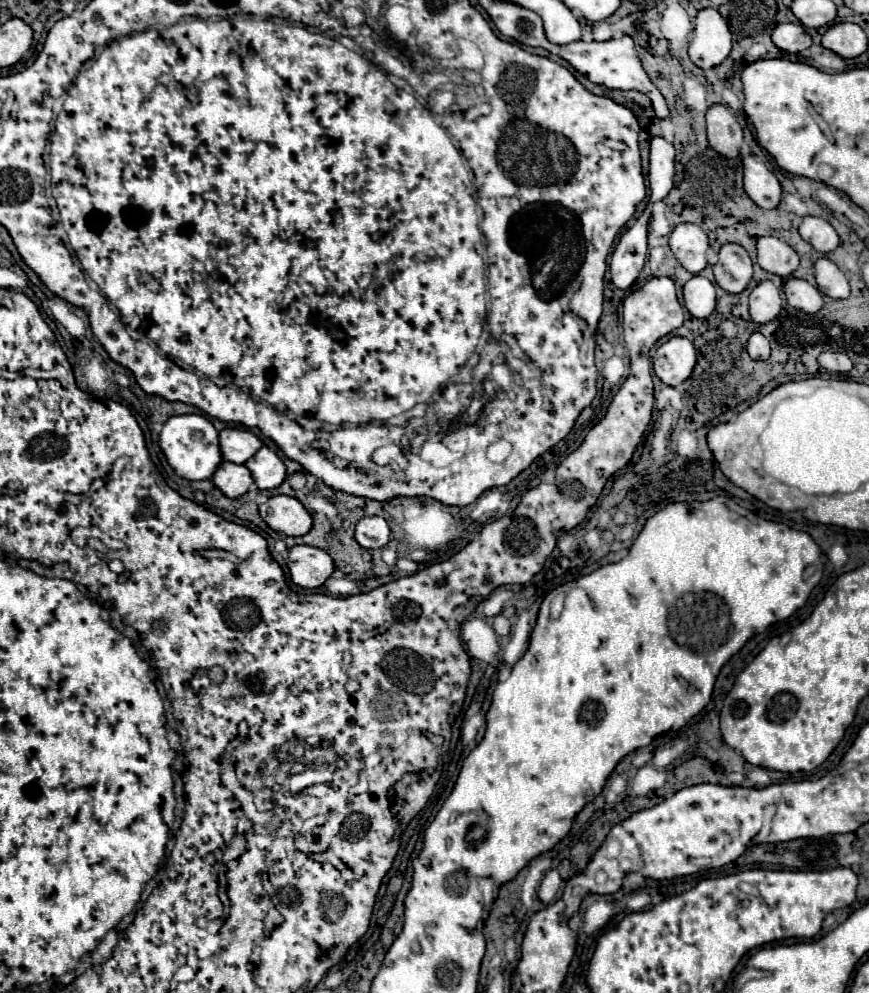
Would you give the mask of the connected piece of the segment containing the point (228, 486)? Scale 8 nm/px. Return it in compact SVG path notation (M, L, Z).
M222 461L212 475L212 483L230 499L236 499L248 491L252 485L250 471L244 465Z

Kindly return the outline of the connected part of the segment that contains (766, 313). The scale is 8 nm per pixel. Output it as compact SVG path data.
M760 281L752 291L750 291L750 317L752 321L764 325L772 319L782 309L782 299L780 299L780 289L772 281Z

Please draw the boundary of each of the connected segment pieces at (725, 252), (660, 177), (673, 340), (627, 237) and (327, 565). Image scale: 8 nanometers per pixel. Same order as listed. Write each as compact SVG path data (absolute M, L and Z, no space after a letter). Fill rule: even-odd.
M726 243L718 251L718 263L714 265L716 283L728 293L740 293L752 279L752 261L744 247Z
M654 137L650 141L650 205L662 201L672 189L674 179L674 145L664 137Z
M670 337L654 353L654 371L666 385L680 385L686 381L696 365L696 349L686 337Z
M650 205L636 219L636 223L622 233L612 253L610 275L612 275L612 283L620 289L628 289L644 267L646 253L648 253L648 245L646 245L648 219L650 219Z
M294 545L288 551L288 571L290 579L296 585L304 589L314 589L324 585L324 581L332 575L334 561L322 549L308 545Z

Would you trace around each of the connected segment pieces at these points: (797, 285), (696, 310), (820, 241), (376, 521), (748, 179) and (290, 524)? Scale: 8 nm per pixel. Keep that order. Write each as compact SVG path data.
M788 277L788 281L784 283L784 295L790 307L808 313L816 313L824 305L820 291L814 285L810 285L806 279Z
M694 275L684 285L684 305L690 311L690 315L694 315L698 319L706 319L716 307L714 285L706 277Z
M804 217L798 227L798 233L802 235L804 241L808 241L820 253L830 253L840 243L834 227L820 217Z
M364 517L358 521L354 537L364 549L382 549L390 541L390 527L382 517Z
M754 155L742 157L744 165L744 191L762 209L774 209L780 203L782 187L774 173Z
M288 495L270 497L266 503L258 507L260 517L268 523L276 533L284 533L290 537L306 535L312 527L312 517L304 509L304 505Z

